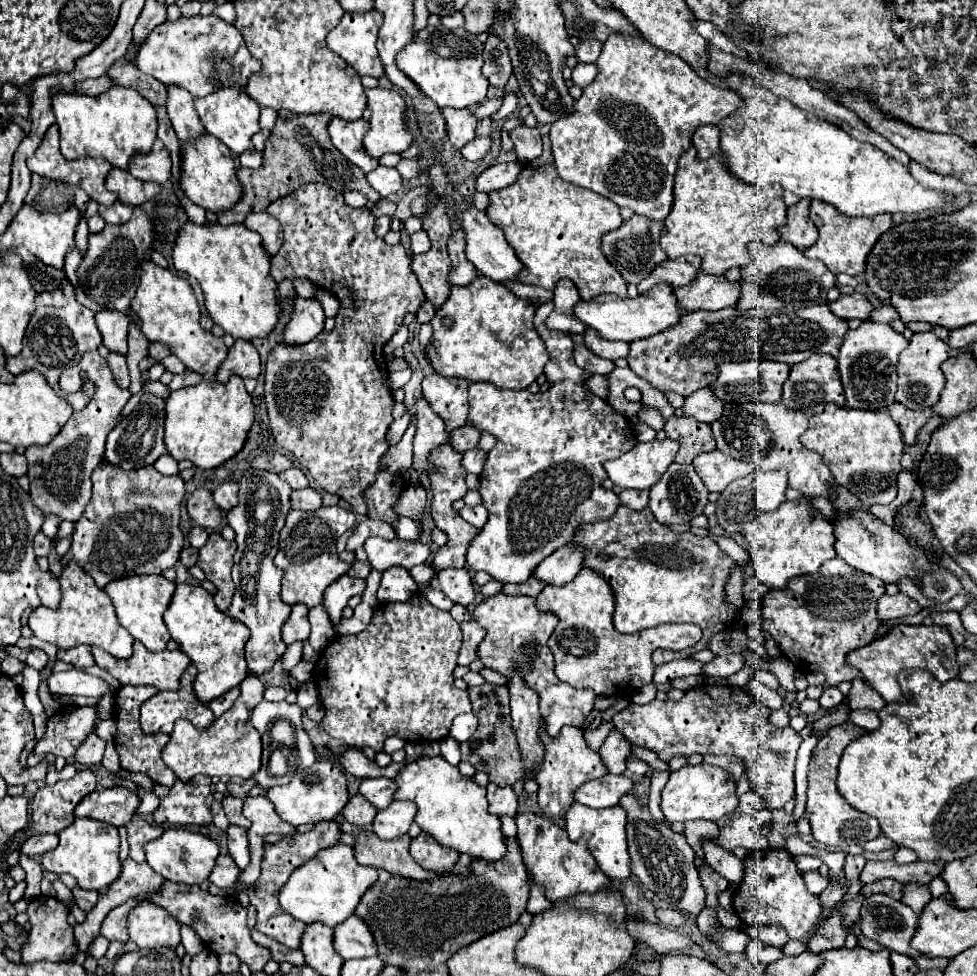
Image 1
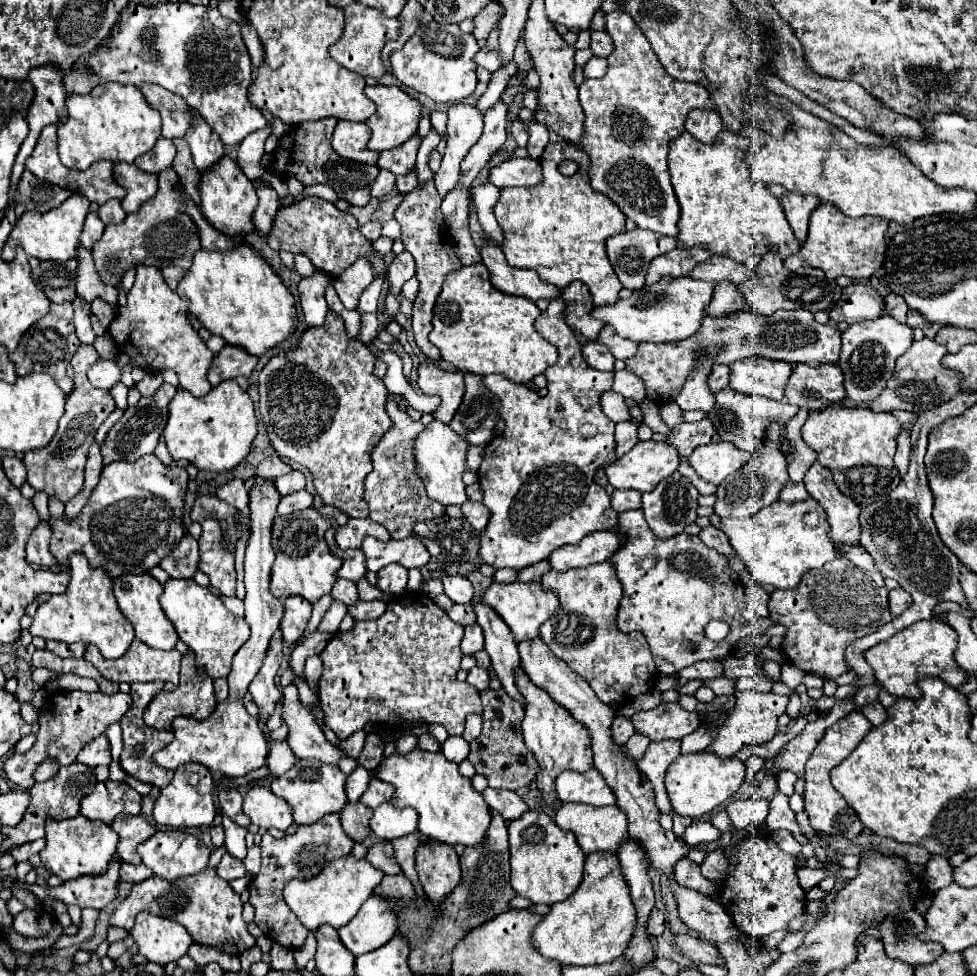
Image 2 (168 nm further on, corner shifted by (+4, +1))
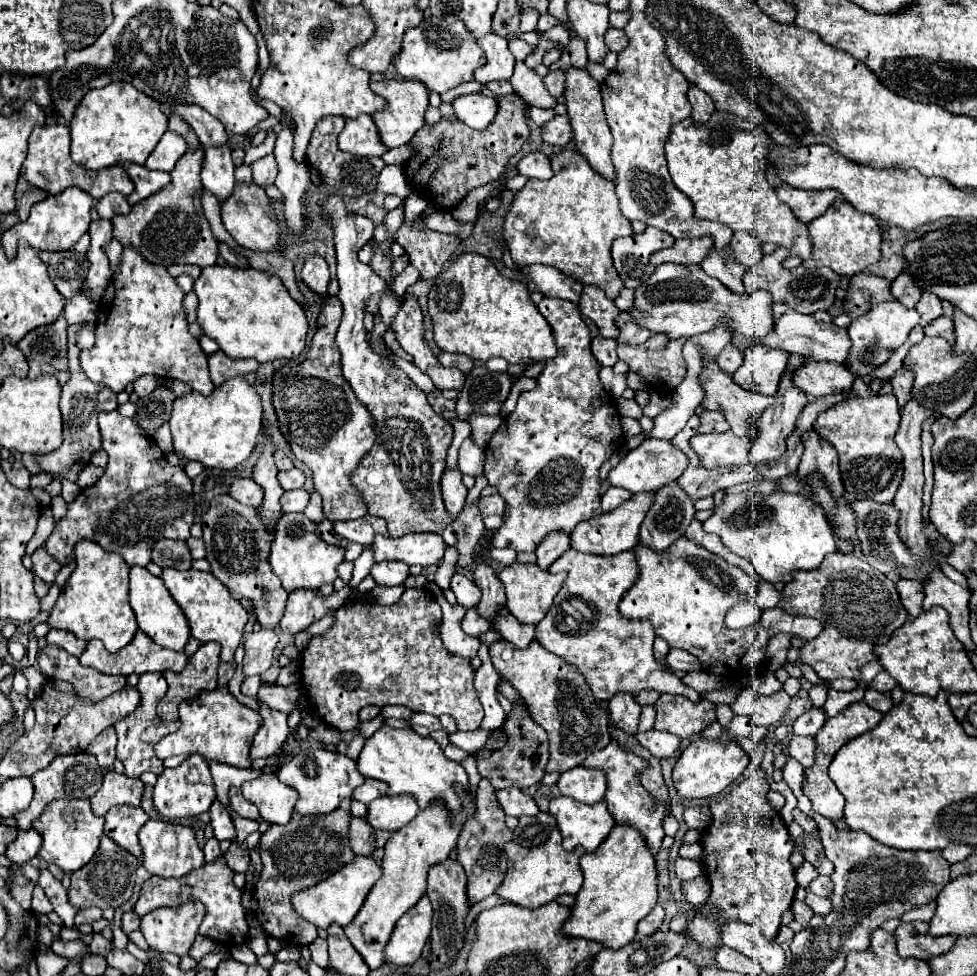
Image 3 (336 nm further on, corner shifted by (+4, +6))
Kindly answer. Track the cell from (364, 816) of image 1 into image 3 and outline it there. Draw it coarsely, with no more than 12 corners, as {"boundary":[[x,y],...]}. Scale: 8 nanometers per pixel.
{"boundary":[[364,818],[350,822],[350,846],[356,856],[376,848],[374,828]]}

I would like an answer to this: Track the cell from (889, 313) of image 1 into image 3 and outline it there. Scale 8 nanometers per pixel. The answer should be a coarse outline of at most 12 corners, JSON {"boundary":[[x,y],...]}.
{"boundary":[[904,270],[892,282],[892,294],[898,302],[914,308],[922,288]]}

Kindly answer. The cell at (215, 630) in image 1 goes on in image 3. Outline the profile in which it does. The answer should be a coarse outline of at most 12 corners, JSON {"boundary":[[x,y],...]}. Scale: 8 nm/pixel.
{"boundary":[[164,568],[192,636],[232,662],[248,610],[210,572]]}

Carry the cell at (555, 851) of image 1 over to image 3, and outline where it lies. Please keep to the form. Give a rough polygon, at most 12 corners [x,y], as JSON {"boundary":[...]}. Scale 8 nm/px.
{"boundary":[[550,812],[522,816],[496,894],[540,908],[578,894],[584,850]]}

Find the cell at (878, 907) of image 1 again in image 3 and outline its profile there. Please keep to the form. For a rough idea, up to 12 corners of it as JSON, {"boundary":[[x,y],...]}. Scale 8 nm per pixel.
{"boundary":[[902,922],[894,934],[902,958],[946,954],[956,936],[928,936],[928,922]]}

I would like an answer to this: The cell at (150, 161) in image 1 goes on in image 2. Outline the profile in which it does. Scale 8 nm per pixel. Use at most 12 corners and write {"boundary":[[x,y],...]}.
{"boundary":[[160,137],[134,165],[144,173],[168,169],[176,155],[174,143]]}

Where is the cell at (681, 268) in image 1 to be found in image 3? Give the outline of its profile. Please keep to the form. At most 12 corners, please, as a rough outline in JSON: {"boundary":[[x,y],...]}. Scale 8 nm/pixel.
{"boundary":[[680,238],[672,248],[654,252],[650,262],[700,264],[714,240]]}

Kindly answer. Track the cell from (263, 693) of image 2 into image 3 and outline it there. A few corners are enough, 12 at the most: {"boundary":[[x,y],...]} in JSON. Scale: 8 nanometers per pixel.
{"boundary":[[260,702],[264,722],[250,760],[276,756],[288,732],[288,714]]}

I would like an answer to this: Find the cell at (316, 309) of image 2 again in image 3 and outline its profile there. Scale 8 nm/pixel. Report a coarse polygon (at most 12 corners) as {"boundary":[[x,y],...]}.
{"boundary":[[320,254],[306,258],[302,280],[320,296],[330,282],[328,264]]}

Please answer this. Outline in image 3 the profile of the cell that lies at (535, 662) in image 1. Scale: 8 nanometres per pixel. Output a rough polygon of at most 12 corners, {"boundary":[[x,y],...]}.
{"boundary":[[512,562],[498,578],[506,608],[538,624],[566,572]]}

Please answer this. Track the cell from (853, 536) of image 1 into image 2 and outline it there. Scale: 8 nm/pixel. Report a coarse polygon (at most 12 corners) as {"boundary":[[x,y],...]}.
{"boundary":[[814,461],[804,477],[834,549],[860,547],[860,507]]}

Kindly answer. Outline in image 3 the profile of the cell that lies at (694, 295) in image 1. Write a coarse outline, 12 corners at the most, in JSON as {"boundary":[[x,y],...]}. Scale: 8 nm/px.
{"boundary":[[736,232],[730,242],[732,256],[746,268],[762,258],[756,234]]}

